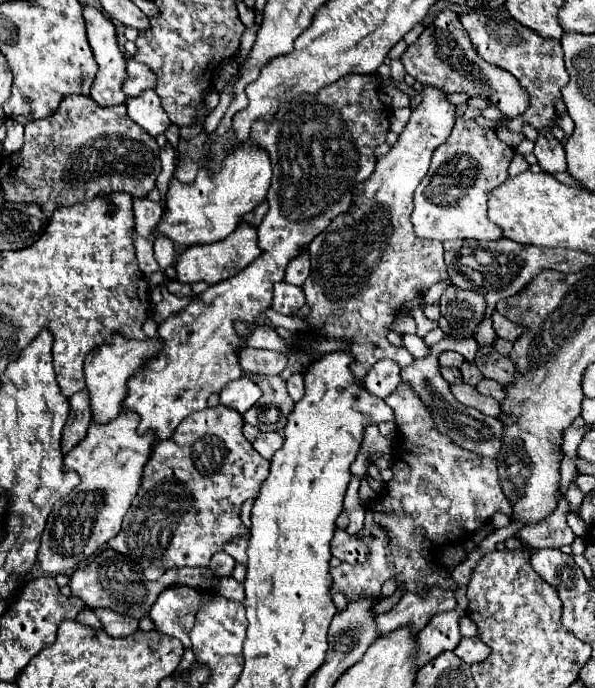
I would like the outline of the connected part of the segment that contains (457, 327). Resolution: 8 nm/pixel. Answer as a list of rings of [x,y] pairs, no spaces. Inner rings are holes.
[[[449,286],[441,296],[441,316],[447,318],[451,338],[473,338],[475,330],[485,318],[487,302],[481,294]]]

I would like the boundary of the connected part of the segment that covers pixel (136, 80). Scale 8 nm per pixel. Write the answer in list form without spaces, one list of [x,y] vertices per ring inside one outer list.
[[[137,60],[127,62],[127,78],[123,92],[125,96],[139,96],[143,90],[157,86],[157,76],[149,66],[143,66]]]

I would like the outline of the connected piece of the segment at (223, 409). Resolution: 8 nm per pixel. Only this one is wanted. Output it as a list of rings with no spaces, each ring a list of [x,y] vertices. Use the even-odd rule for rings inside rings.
[[[223,404],[203,408],[189,414],[173,432],[171,438],[161,440],[143,470],[141,490],[131,502],[123,518],[121,532],[107,544],[115,552],[129,556],[143,568],[181,568],[181,566],[209,566],[215,552],[223,550],[227,542],[237,536],[247,536],[249,528],[241,522],[239,512],[245,500],[257,498],[261,482],[267,478],[271,462],[261,458],[257,450],[243,436],[243,416]]]

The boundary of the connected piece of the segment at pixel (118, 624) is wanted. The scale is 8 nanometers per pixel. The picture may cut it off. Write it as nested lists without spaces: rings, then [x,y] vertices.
[[[97,610],[97,618],[101,620],[101,626],[107,634],[111,636],[117,636],[117,638],[123,638],[123,636],[129,636],[133,632],[137,632],[139,628],[139,620],[127,616],[127,614],[117,614],[117,612],[111,612],[111,610]]]

